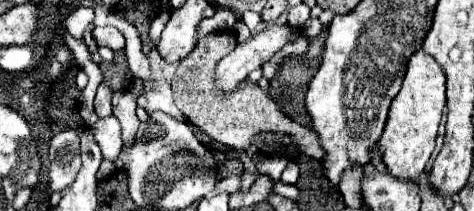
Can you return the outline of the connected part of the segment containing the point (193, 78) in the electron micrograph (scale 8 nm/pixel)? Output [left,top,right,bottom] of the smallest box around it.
[172,31,324,159]

